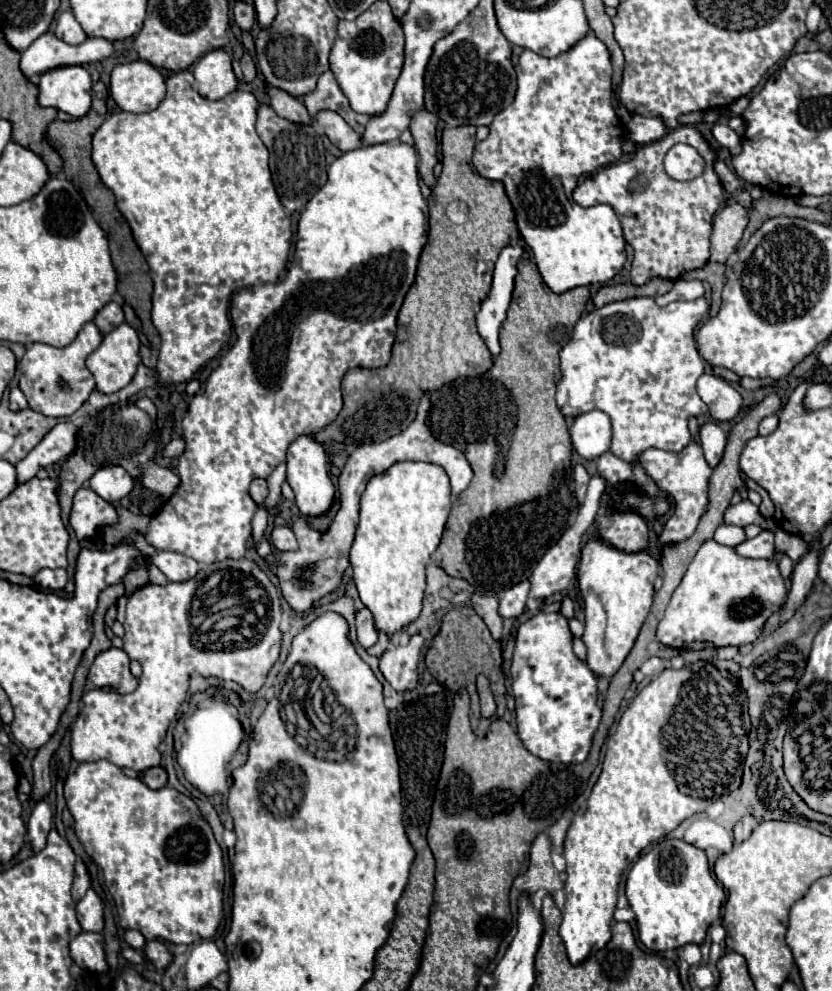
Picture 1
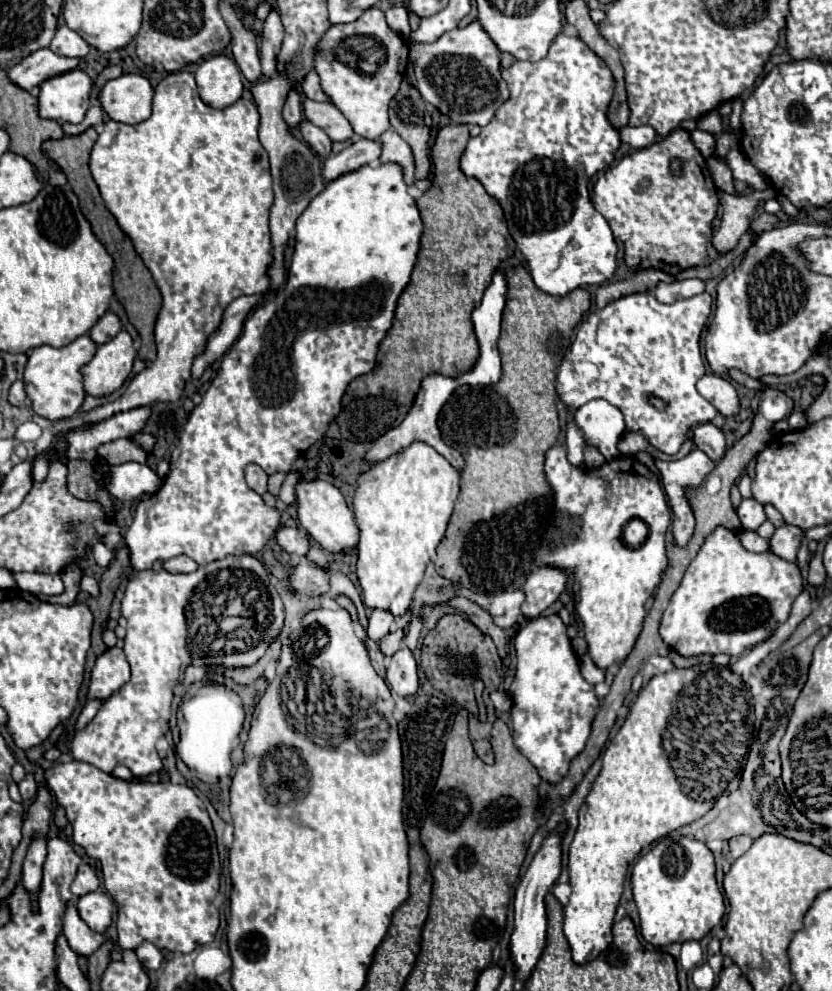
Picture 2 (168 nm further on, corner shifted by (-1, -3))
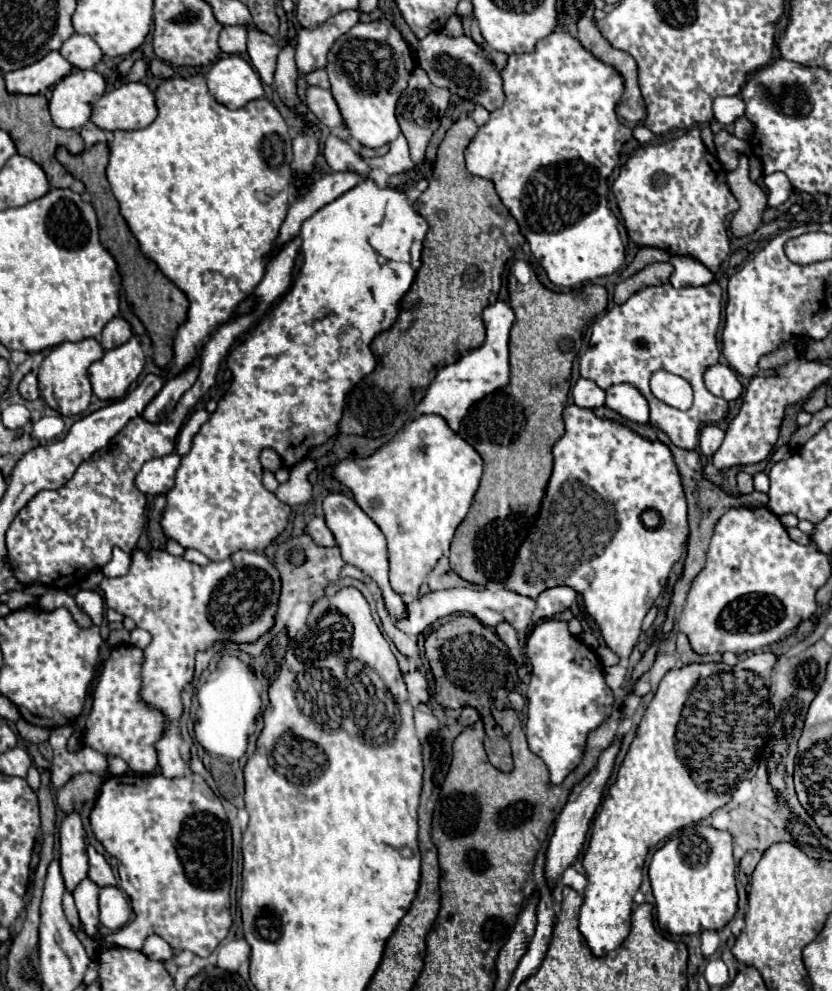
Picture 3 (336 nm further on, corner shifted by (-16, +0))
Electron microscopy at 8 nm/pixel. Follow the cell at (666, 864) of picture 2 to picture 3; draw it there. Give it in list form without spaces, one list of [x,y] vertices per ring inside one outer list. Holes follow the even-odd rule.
[[[688,825],[680,833],[676,833],[670,841],[666,841],[650,861],[650,881],[652,893],[656,899],[656,917],[658,927],[670,935],[692,935],[704,931],[720,931],[728,925],[738,909],[738,893],[734,881],[734,857],[732,857],[732,837],[726,831],[718,831],[714,827],[704,825]]]

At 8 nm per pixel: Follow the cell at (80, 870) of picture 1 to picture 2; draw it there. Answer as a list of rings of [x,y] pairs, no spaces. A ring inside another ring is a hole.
[[[83,862],[83,864],[79,866],[79,870],[77,870],[77,876],[75,876],[73,884],[71,884],[71,894],[73,894],[75,898],[81,898],[83,894],[89,894],[89,892],[93,892],[93,890],[97,890],[97,888],[99,888],[99,878],[97,878],[95,872],[91,870],[91,866]]]

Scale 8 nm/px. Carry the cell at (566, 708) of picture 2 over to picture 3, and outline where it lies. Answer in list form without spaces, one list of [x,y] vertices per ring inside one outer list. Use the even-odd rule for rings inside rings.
[[[546,619],[536,625],[528,637],[526,655],[532,663],[532,679],[526,691],[528,745],[546,763],[550,781],[560,785],[580,765],[588,733],[606,721],[614,695],[604,681],[598,655],[570,633],[566,621]]]

